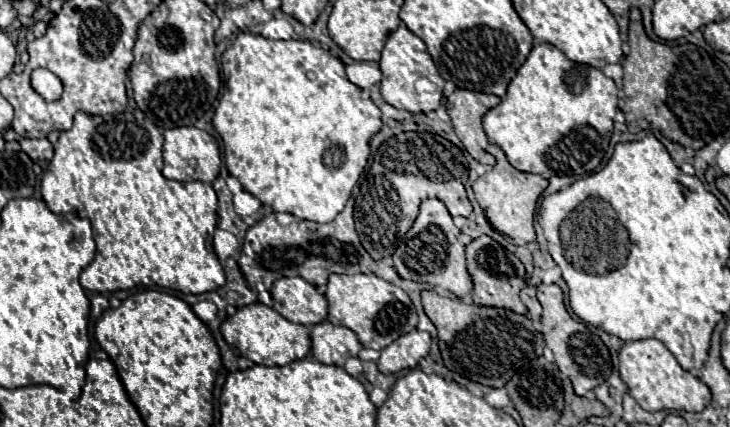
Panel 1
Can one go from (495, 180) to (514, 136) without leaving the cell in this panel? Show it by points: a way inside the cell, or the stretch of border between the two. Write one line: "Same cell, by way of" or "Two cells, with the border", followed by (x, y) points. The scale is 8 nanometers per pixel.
Two cells, with the border (490, 145), (499, 146), (513, 168), (521, 170), (521, 172), (540, 174), (543, 178), (548, 179)

